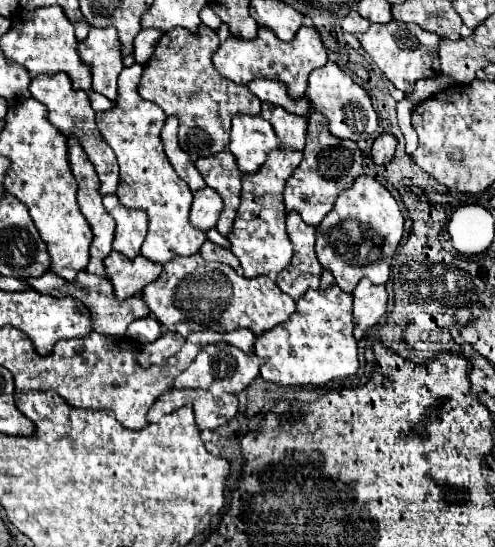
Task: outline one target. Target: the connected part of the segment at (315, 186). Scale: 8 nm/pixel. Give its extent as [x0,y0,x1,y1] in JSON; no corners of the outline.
[247,78,363,226]

